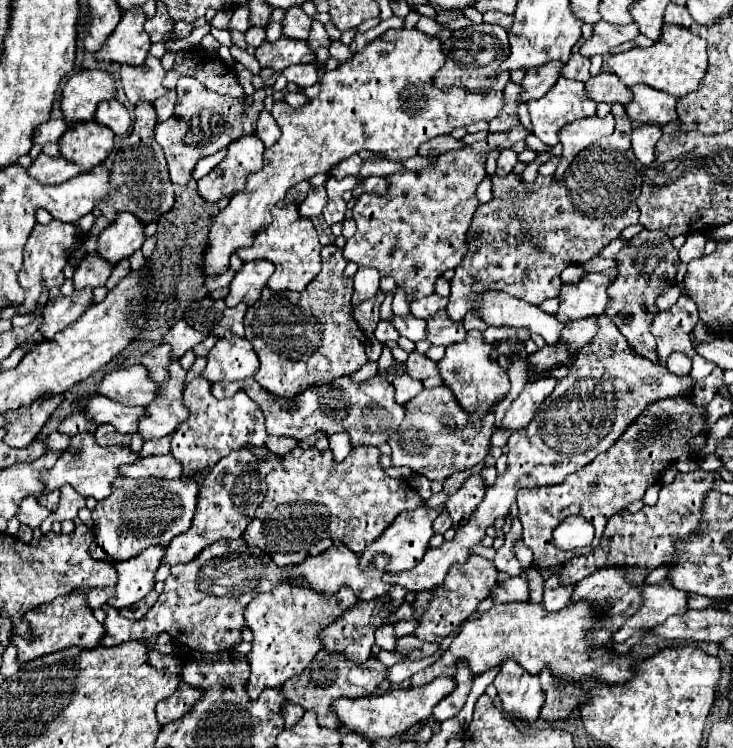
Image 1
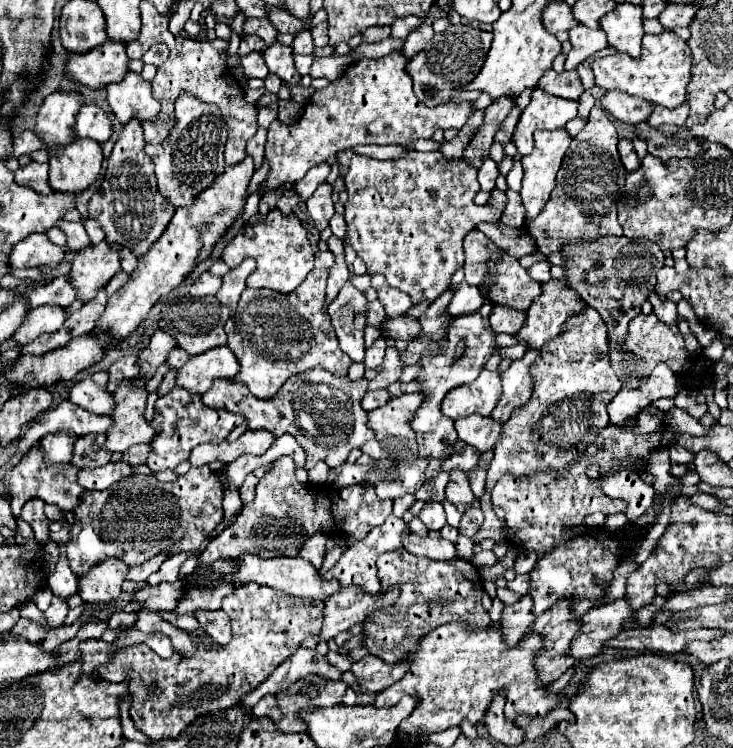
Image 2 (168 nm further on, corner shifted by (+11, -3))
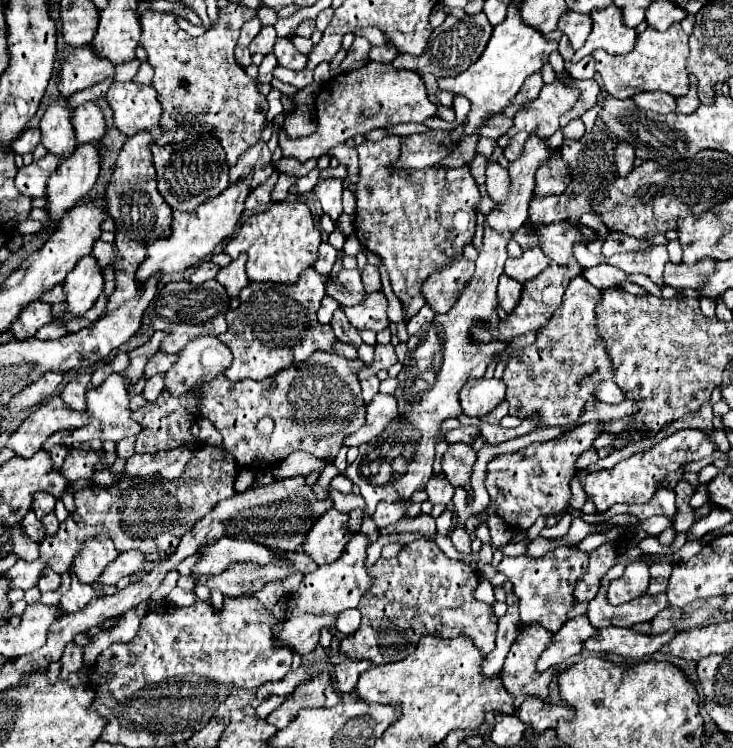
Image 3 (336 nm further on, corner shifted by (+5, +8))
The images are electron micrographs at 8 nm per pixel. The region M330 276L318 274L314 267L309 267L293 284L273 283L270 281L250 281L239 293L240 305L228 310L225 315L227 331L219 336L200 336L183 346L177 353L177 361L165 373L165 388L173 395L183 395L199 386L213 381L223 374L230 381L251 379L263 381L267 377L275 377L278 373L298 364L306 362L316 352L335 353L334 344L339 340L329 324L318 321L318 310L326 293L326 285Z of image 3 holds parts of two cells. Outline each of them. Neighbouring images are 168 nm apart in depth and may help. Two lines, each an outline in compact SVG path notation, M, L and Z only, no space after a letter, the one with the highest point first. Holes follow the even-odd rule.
M309 267L293 284L273 283L270 281L250 281L239 293L240 305L234 310L228 310L225 315L227 331L218 339L229 347L233 355L231 365L225 369L230 381L251 379L263 381L267 377L275 377L278 373L298 364L306 362L316 352L335 353L334 344L339 340L329 324L318 321L318 310L326 293L326 285L330 276L318 274L314 267Z
M200 336L183 346L177 361L165 373L165 388L183 395L225 373L233 355L218 336Z

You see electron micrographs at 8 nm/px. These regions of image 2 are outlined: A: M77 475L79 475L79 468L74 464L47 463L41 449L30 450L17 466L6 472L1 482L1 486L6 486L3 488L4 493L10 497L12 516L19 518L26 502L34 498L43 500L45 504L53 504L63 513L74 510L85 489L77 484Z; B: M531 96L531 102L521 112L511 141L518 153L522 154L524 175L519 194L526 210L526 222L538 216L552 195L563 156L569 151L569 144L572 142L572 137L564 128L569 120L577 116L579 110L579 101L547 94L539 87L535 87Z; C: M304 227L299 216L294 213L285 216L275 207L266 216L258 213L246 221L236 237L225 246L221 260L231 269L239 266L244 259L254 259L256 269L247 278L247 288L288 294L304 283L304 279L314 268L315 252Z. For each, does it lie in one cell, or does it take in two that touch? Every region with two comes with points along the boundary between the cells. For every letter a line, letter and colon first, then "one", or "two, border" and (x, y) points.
A: one
B: two, border (563, 129), (536, 130), (532, 135), (533, 147), (522, 156)
C: one

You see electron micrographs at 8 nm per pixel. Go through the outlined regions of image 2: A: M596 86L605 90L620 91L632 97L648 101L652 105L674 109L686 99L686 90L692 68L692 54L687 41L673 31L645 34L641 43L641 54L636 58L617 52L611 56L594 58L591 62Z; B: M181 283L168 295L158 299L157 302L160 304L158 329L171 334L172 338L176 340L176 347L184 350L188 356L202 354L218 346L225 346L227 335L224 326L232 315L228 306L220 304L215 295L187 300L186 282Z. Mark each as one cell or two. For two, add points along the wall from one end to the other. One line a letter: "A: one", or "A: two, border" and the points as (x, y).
A: one
B: one

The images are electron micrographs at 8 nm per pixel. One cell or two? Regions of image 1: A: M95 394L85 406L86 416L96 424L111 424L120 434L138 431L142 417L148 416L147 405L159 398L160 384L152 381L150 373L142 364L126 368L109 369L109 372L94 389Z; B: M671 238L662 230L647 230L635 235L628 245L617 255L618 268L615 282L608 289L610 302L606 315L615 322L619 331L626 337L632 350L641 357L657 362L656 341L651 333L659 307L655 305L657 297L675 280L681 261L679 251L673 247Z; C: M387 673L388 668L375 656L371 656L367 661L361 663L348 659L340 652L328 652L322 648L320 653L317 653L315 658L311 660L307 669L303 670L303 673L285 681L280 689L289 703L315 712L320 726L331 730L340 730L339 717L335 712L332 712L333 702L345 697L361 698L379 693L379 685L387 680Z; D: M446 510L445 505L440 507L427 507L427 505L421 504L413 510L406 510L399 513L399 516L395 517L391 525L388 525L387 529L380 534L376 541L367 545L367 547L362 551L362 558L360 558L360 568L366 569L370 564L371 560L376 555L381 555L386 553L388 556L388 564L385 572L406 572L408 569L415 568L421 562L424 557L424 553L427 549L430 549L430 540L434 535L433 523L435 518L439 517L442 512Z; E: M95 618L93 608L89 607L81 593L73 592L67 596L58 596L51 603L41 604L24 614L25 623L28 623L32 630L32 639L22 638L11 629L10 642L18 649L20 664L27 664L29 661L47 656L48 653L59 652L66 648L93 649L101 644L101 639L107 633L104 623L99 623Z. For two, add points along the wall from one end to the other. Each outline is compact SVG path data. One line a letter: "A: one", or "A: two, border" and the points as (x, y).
A: two, border (95, 393), (100, 393), (119, 403), (139, 405), (145, 408)
B: one
C: one
D: one
E: one

